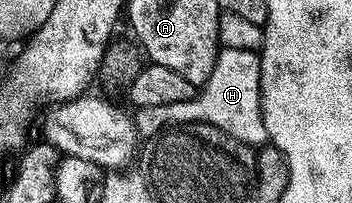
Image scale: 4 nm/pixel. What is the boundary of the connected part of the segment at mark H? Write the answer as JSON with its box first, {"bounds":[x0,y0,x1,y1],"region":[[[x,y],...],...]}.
{"bounds":[133,47,267,140],"region":[[[221,47],[212,74],[193,97],[175,104],[139,106],[133,111],[135,135],[149,140],[163,129],[190,122],[210,123],[221,131],[226,129],[222,122],[258,122],[258,130],[267,130],[259,90],[261,63],[261,55],[257,51]]]}

